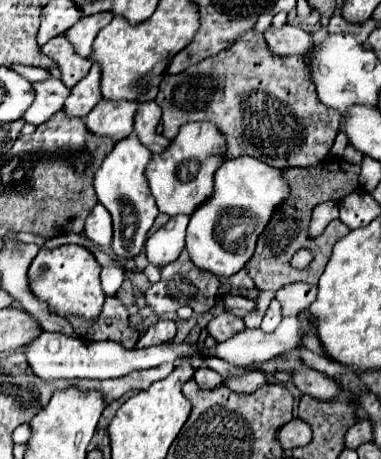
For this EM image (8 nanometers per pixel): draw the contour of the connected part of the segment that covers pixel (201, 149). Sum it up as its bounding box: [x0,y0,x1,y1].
[147,122,223,216]

